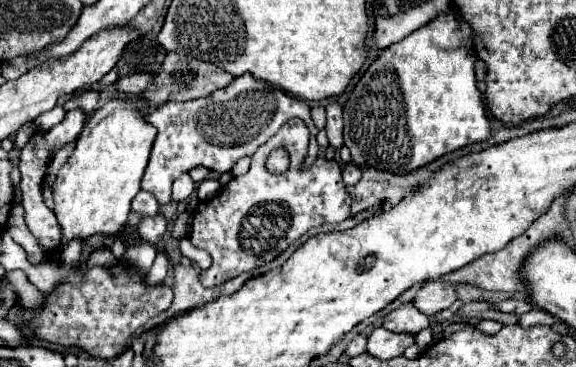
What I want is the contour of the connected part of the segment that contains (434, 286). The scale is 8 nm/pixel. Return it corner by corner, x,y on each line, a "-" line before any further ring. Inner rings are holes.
430,280
418,290
414,304
426,316
432,316
440,310
450,308
456,302
456,298
458,298
458,294
456,294
454,284
448,284
446,280

